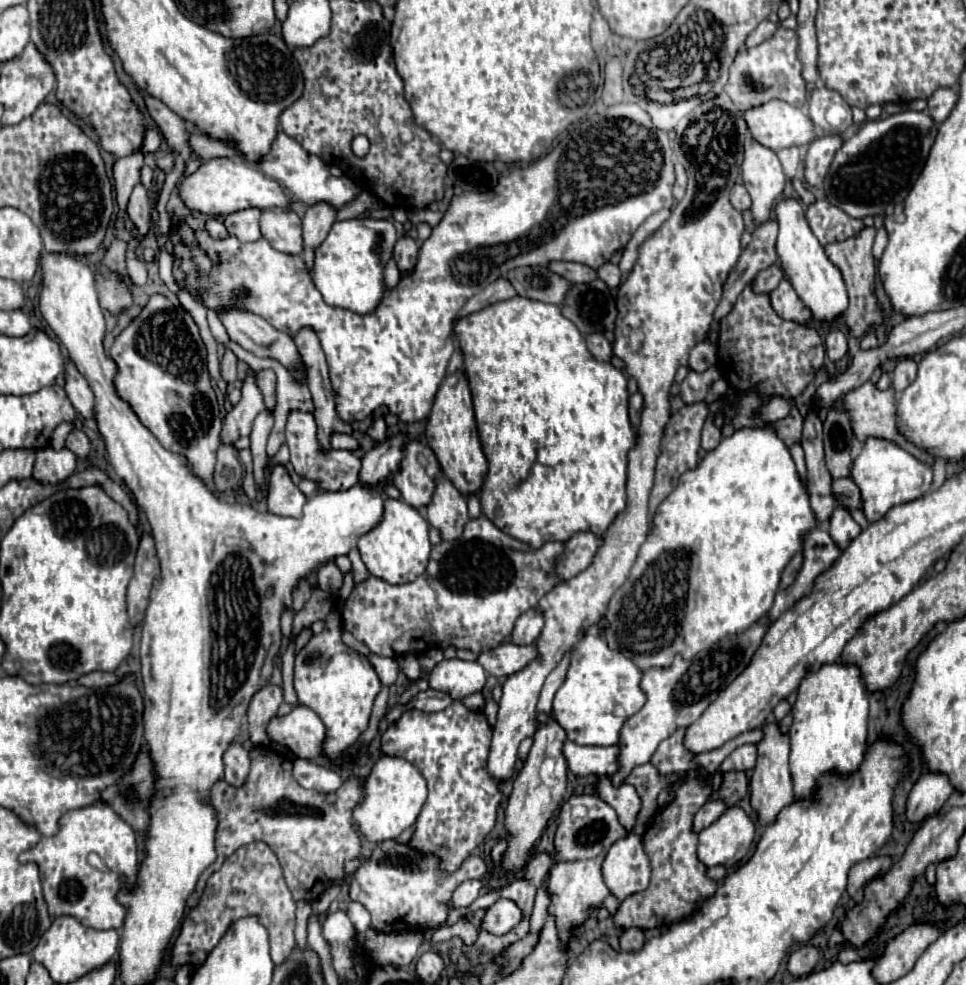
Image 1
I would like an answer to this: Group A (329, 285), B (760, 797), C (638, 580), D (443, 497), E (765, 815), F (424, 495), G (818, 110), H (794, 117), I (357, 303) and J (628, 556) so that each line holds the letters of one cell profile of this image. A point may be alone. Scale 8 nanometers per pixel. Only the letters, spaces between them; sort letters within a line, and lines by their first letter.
A I
B E
C
D
F
G
H
J

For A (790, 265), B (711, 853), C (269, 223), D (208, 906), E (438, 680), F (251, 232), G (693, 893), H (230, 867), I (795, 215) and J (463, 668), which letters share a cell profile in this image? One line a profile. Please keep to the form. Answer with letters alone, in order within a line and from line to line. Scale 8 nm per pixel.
A I
B
C
D H
E J
F
G

